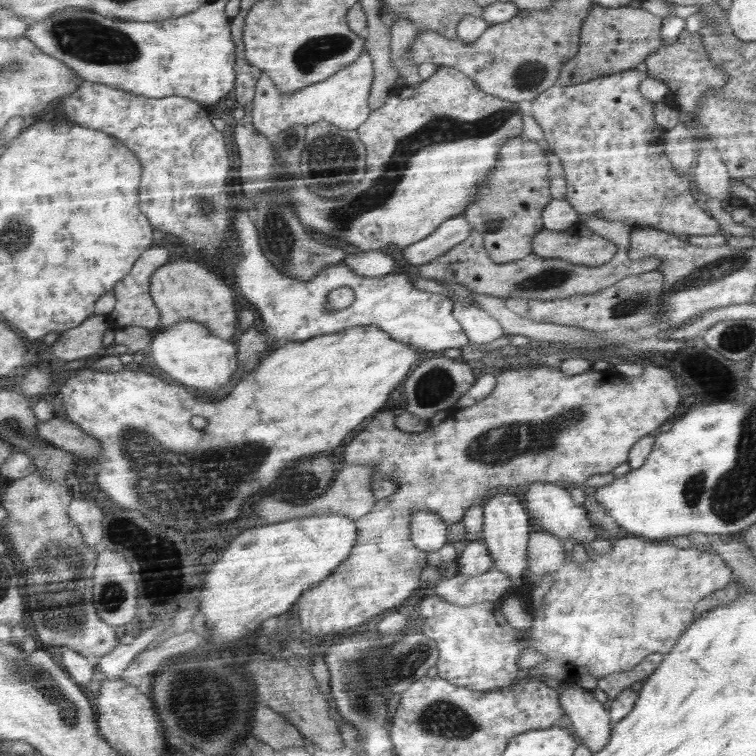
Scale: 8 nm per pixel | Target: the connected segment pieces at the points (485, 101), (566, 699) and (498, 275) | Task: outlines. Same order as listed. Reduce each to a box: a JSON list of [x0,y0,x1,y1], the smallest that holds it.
[[282,66,522,252],[561,680,613,754],[416,231,662,300]]

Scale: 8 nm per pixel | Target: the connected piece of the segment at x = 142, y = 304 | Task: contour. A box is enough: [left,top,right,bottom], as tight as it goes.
[106,245,172,332]

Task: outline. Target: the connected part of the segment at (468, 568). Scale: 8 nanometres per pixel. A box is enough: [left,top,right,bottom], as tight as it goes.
[456,538,493,578]

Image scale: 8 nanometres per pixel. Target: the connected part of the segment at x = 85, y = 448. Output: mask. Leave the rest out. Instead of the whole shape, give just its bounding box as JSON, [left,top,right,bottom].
[38,414,100,460]

